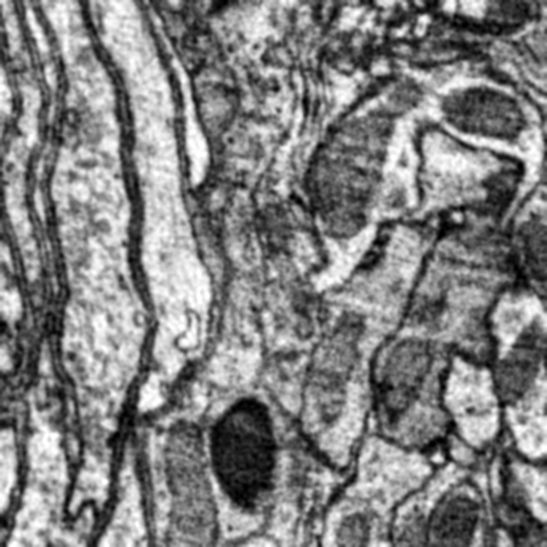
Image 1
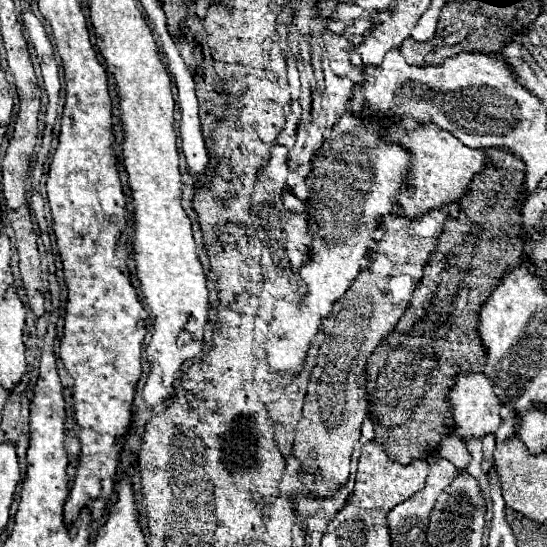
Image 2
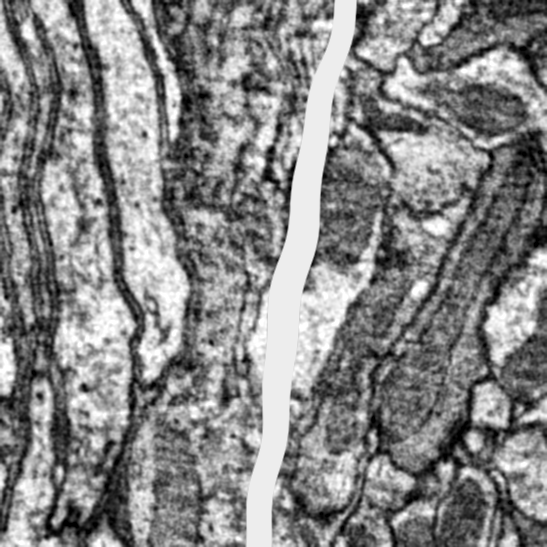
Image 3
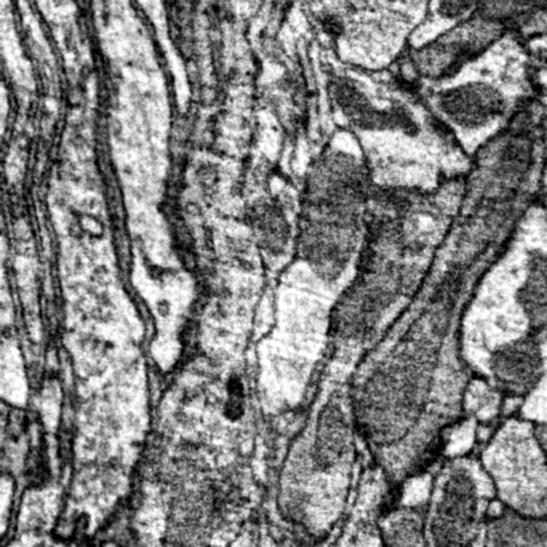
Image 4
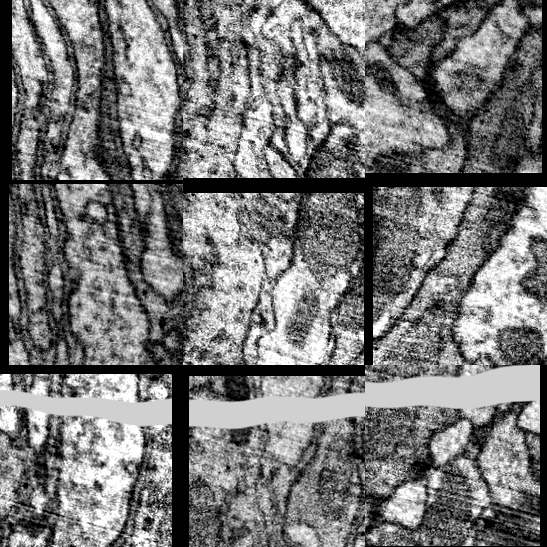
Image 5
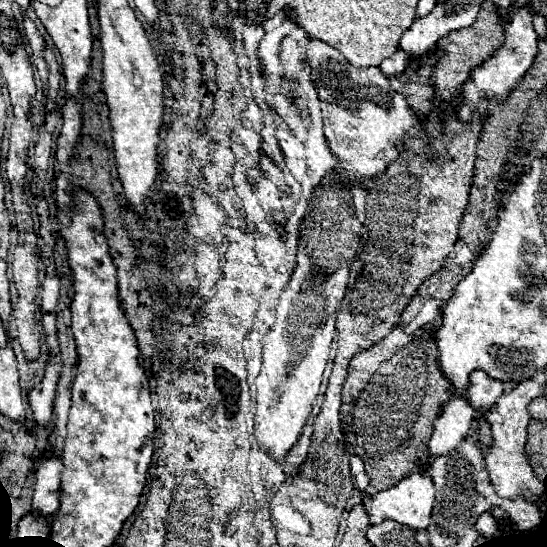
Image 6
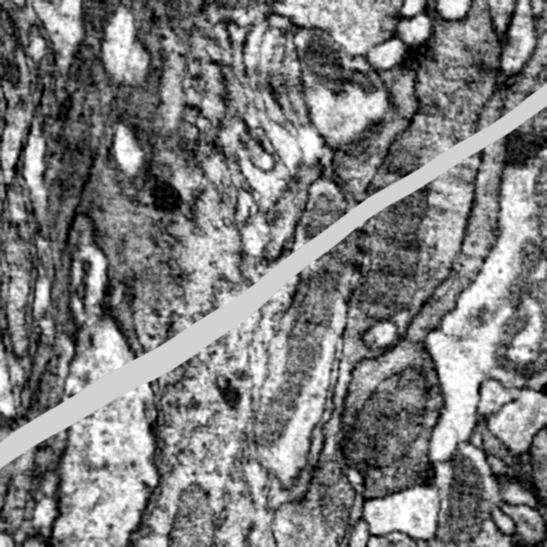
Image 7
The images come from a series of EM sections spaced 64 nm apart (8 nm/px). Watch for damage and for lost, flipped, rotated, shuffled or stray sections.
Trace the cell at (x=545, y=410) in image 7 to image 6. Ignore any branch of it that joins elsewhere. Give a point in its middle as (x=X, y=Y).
(x=511, y=473)

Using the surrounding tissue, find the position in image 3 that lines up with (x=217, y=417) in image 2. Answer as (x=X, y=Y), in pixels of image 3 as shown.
(x=204, y=415)

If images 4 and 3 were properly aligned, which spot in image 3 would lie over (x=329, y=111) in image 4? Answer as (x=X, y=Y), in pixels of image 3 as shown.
(x=340, y=113)

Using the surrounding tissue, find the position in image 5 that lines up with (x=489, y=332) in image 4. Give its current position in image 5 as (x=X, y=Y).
(x=495, y=316)

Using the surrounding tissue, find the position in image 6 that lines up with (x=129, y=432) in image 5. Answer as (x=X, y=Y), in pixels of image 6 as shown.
(x=139, y=411)

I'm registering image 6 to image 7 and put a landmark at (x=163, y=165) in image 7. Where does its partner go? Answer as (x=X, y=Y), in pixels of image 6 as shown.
(x=169, y=174)

